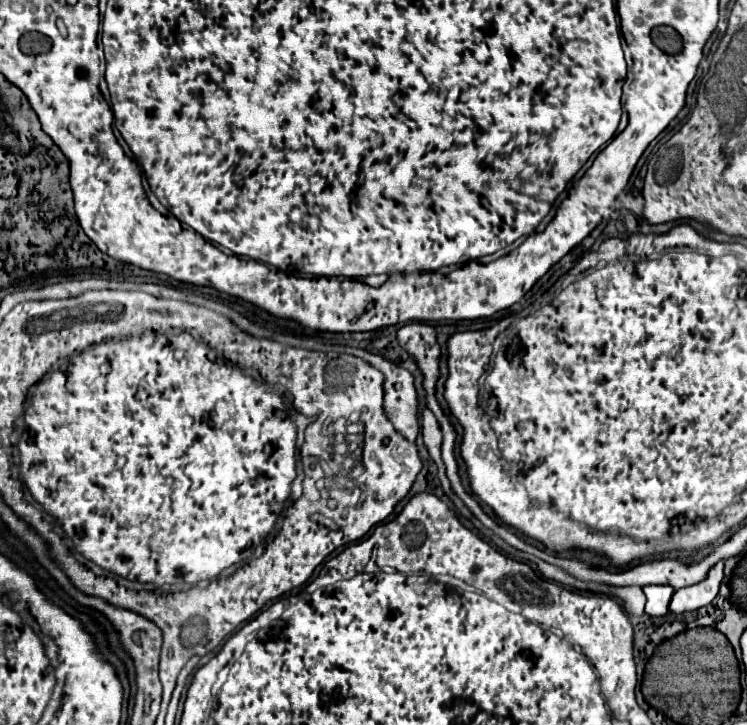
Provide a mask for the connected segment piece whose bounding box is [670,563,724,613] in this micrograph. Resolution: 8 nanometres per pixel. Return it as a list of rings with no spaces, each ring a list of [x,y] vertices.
[[[718,563],[704,581],[692,585],[692,587],[684,587],[684,589],[678,589],[674,595],[672,595],[672,601],[670,601],[670,613],[688,613],[688,611],[696,611],[700,607],[706,607],[710,605],[718,591],[720,591],[720,583],[722,583],[722,577],[724,577],[724,563]]]

